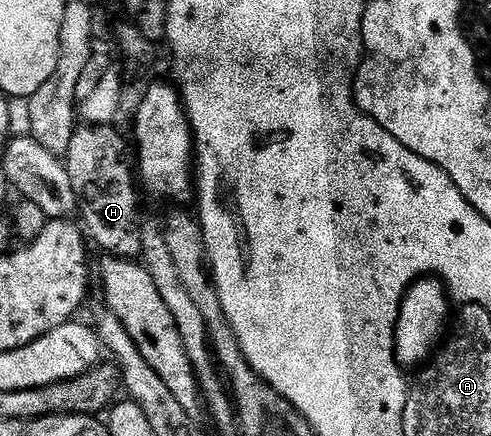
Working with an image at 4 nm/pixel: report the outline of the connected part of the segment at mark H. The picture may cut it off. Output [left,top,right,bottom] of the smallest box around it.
[65,126,143,260]

